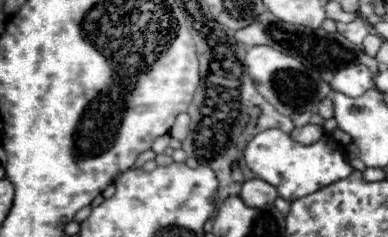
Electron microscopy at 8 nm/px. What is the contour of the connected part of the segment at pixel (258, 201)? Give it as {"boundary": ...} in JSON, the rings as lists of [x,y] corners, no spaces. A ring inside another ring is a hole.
{"boundary":[[[254,178],[254,180],[248,180],[242,184],[240,198],[244,200],[246,206],[264,208],[278,198],[278,192],[276,192],[276,188],[272,188],[272,184],[264,182],[260,178]]]}

